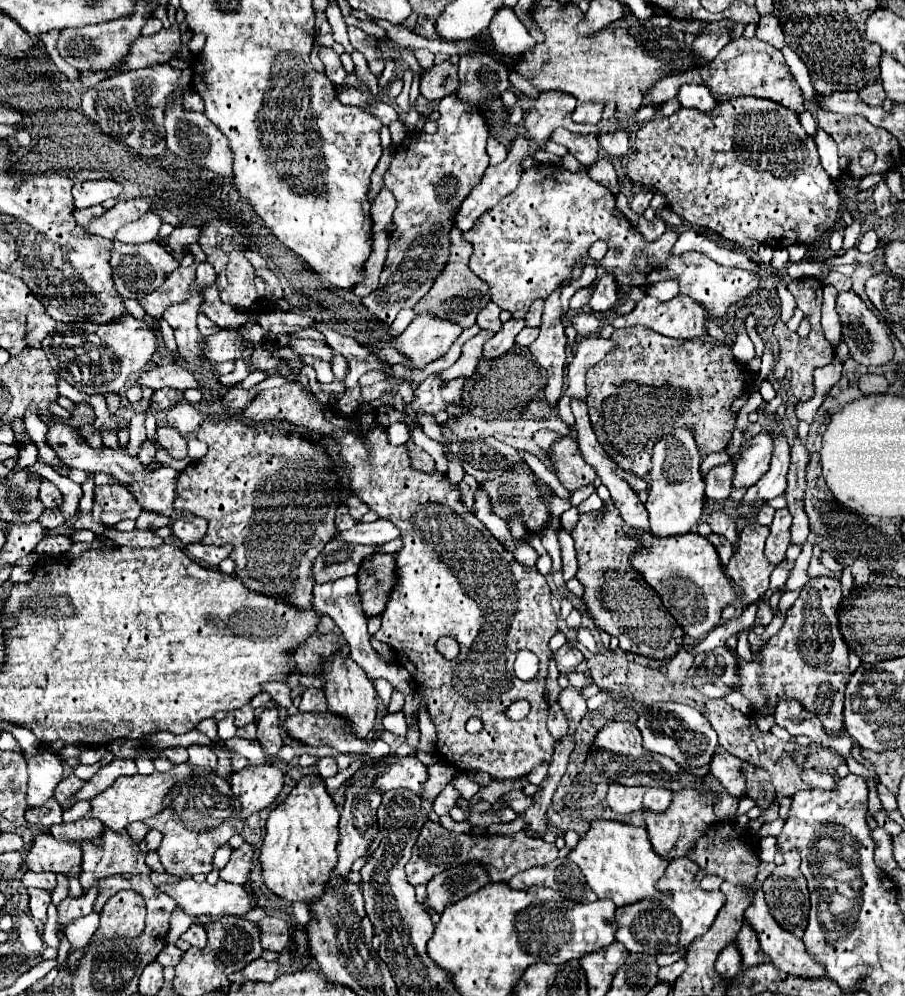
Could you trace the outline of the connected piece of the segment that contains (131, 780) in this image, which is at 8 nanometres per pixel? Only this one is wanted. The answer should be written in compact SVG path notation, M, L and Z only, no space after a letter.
M181 763L175 765L169 773L159 773L155 771L153 775L133 775L133 777L119 777L109 789L105 789L103 793L99 793L97 797L93 797L91 803L91 811L85 815L89 819L99 819L105 827L109 827L111 831L121 831L127 825L135 823L135 821L143 821L147 817L153 817L155 813L159 813L163 809L161 801L167 795L167 791L181 779L189 777L191 773L191 765L189 763Z

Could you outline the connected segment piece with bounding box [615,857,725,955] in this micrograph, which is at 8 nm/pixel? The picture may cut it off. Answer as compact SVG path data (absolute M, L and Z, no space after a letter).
M683 857L669 863L657 889L663 891L659 899L643 899L617 909L617 931L615 941L623 943L631 953L675 953L687 947L697 937L705 935L713 925L719 909L725 905L725 895L721 891L703 891L695 881L697 863Z

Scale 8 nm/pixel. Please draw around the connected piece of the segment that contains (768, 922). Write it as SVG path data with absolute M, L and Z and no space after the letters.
M761 889L755 891L753 905L745 911L745 919L747 919L749 925L757 931L759 943L761 943L761 947L763 947L763 953L767 953L767 955L771 957L771 963L773 963L779 971L783 971L783 973L787 973L787 975L793 975L793 977L809 977L809 979L813 979L813 977L825 977L825 975L827 975L827 973L825 973L825 967L823 967L821 963L813 961L813 957L809 957L803 941L801 941L799 937L795 937L793 933L781 929L779 923L771 917L769 907L767 907L767 903L765 903L765 897L763 897L763 891L761 891Z

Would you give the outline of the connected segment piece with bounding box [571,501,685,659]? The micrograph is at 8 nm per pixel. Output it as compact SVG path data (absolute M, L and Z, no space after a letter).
M613 501L603 511L587 513L579 517L577 527L571 533L577 549L579 571L577 579L585 587L583 603L595 625L619 639L619 649L649 659L671 659L683 645L683 629L661 605L659 595L645 585L641 575L631 567L629 555L637 549L637 541L625 535L625 523L615 509Z

